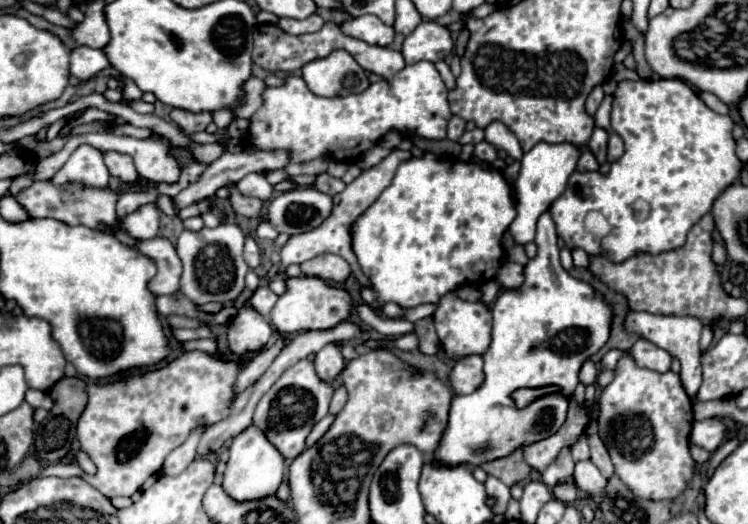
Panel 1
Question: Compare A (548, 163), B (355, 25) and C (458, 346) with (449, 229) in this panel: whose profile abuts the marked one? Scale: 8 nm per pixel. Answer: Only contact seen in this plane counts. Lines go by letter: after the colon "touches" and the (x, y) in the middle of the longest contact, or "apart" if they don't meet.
A: touches (515, 208)
B: apart
C: touches (444, 295)

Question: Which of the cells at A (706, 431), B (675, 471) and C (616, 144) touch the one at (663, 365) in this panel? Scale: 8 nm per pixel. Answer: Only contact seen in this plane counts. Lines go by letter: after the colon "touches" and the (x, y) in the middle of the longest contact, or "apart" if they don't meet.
A: apart
B: touches (645, 367)
C: apart

